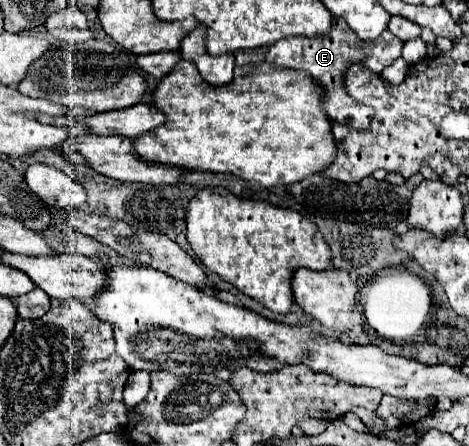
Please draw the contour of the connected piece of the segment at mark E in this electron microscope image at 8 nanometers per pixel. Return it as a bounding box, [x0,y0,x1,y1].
[235,17,402,129]

